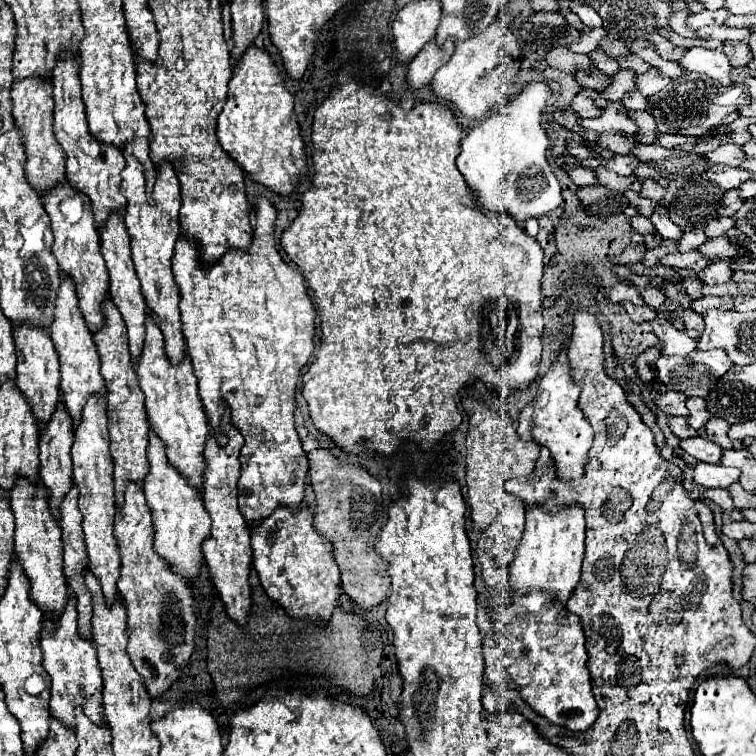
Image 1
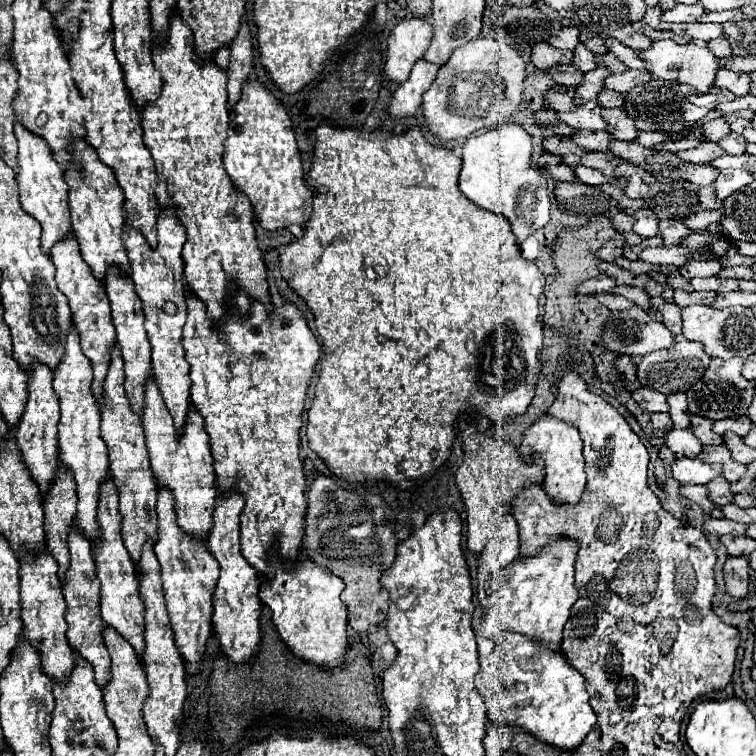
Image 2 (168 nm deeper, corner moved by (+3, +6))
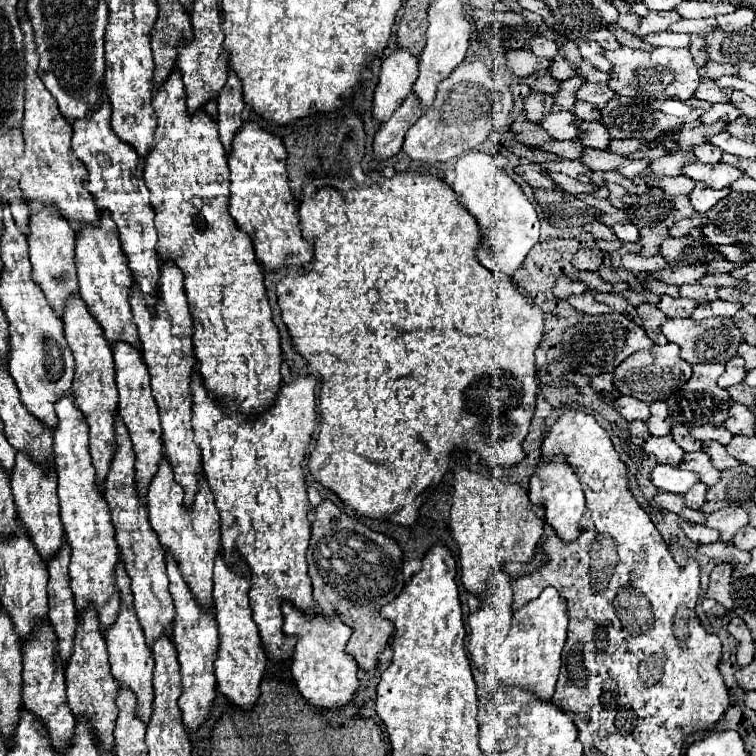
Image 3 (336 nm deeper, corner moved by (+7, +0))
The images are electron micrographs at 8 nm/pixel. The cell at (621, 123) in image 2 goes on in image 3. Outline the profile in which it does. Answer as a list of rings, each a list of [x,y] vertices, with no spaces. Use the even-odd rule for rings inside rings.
[[[582,121],[580,123],[580,133],[582,133],[582,143],[584,147],[592,149],[608,149],[610,145],[610,133],[600,121]]]

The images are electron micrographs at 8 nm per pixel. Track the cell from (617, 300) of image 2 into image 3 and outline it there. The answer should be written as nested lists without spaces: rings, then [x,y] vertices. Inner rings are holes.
[[[586,291],[586,293],[582,293],[582,295],[570,295],[570,297],[568,297],[568,303],[570,303],[574,309],[578,309],[578,311],[582,311],[582,313],[590,313],[590,315],[612,313],[612,309],[610,309],[608,305],[604,305],[604,303],[598,303],[598,301],[592,297],[590,291]]]

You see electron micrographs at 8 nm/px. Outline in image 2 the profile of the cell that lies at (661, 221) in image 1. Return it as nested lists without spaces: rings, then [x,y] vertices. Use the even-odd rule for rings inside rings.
[[[642,207],[642,209],[638,209],[632,217],[636,219],[634,231],[636,231],[640,237],[652,237],[652,235],[658,233],[658,219],[656,219],[656,215],[654,215],[652,209]]]

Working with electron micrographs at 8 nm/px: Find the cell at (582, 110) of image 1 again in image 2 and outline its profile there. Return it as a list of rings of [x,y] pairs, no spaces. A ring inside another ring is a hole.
[[[554,85],[554,87],[548,91],[546,99],[544,99],[544,107],[552,109],[552,111],[556,111],[556,113],[576,109],[576,103],[574,103],[574,89]]]

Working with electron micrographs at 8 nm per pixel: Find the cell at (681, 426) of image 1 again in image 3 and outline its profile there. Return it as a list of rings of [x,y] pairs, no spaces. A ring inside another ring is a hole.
[[[632,421],[630,423],[630,437],[634,445],[644,445],[650,439],[650,433],[646,431],[646,421]]]

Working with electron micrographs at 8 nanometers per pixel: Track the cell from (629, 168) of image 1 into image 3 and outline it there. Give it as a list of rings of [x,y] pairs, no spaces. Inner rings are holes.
[[[564,159],[564,161],[548,161],[548,163],[544,163],[544,169],[550,171],[550,173],[552,171],[566,173],[566,175],[570,175],[570,177],[582,181],[582,183],[590,183],[592,181],[592,171],[582,161],[568,161],[568,159]]]

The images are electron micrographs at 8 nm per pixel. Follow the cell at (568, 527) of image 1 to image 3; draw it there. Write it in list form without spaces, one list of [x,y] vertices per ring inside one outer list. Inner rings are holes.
[[[546,587],[536,599],[532,599],[512,615],[512,627],[498,651],[498,677],[502,681],[510,681],[514,685],[530,689],[542,699],[550,699],[554,695],[554,685],[562,663],[560,653],[566,641],[566,627],[568,601],[560,597],[560,593],[554,587]]]

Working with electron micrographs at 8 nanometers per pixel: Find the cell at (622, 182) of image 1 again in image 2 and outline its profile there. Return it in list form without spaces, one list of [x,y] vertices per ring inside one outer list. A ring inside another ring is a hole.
[[[584,165],[574,167],[574,173],[576,173],[578,181],[582,181],[582,183],[586,183],[586,185],[604,185],[604,183],[612,183],[612,179],[604,177],[600,171],[588,169],[588,167],[584,167]]]

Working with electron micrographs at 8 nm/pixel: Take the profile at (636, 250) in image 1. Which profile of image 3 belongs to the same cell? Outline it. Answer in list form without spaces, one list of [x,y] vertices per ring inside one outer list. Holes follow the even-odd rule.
[[[580,249],[572,259],[572,265],[580,271],[584,271],[584,269],[598,271],[602,263],[604,263],[604,253],[598,249]]]

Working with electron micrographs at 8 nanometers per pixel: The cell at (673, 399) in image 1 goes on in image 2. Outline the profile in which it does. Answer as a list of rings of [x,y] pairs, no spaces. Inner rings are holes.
[[[636,389],[632,393],[632,399],[648,413],[658,413],[658,411],[668,411],[668,403],[666,403],[666,395],[654,391],[654,389]]]

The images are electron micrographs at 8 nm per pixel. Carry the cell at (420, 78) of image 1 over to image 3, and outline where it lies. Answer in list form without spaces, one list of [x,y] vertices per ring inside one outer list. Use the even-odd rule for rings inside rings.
[[[410,93],[406,101],[394,111],[394,115],[386,123],[380,125],[374,137],[374,157],[376,159],[388,159],[402,149],[406,131],[422,115],[420,109],[422,109],[420,99],[416,99],[416,93]]]

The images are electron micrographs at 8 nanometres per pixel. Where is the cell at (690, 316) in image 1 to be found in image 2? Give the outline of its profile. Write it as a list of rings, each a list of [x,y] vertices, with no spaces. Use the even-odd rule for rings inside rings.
[[[658,299],[658,311],[662,313],[662,323],[670,329],[670,333],[680,335],[682,333],[682,319],[680,319],[682,309],[676,303],[666,303]]]

